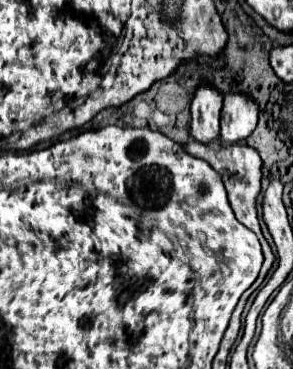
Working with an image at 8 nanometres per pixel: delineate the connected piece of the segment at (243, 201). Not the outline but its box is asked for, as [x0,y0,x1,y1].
[183,140,275,272]

